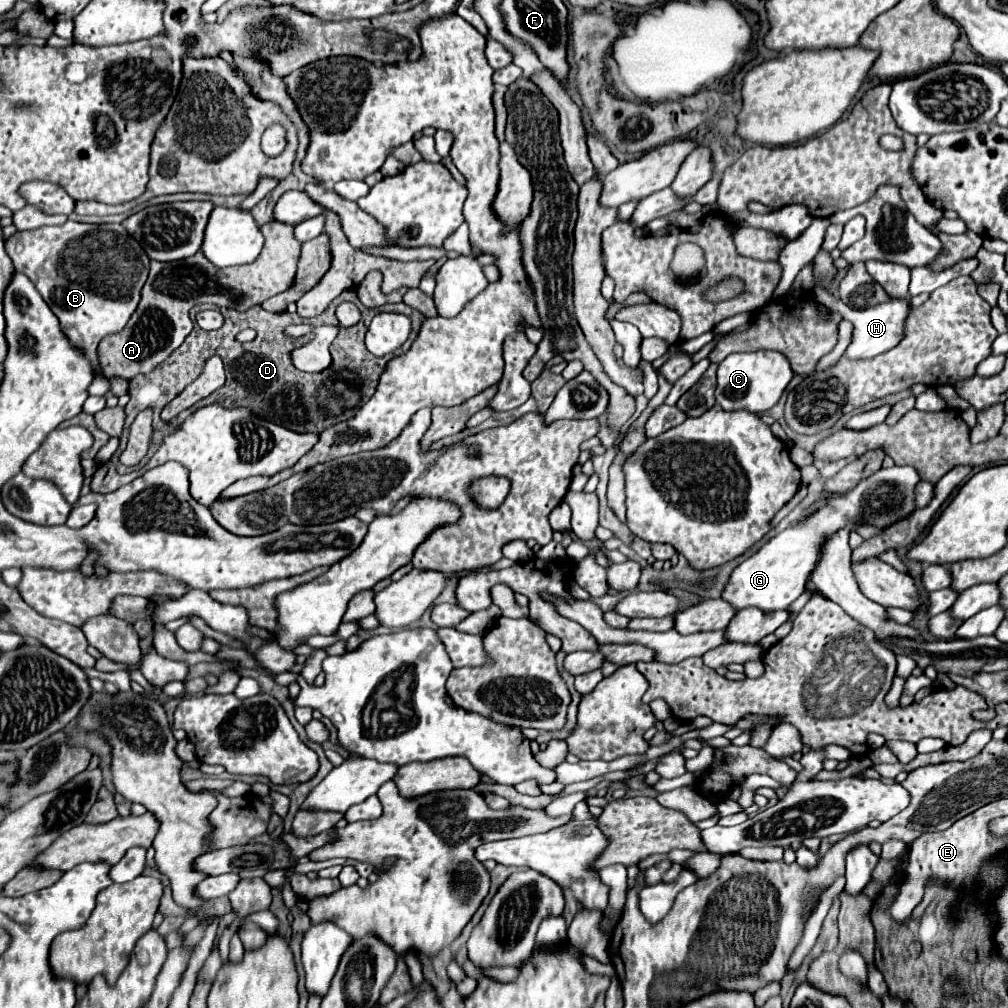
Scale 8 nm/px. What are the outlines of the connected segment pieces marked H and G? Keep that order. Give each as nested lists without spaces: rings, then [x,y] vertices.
[[[814,287],[813,295],[815,299],[826,306],[830,306],[832,310],[836,310],[840,316],[848,318],[854,324],[854,332],[852,332],[852,342],[848,344],[844,356],[850,360],[866,360],[866,358],[874,358],[886,350],[890,350],[892,346],[896,346],[902,336],[904,336],[904,320],[910,312],[910,304],[908,298],[906,300],[890,300],[872,308],[864,308],[864,310],[856,310],[846,306],[838,296],[833,296],[819,287]]]
[[[892,466],[888,470],[878,470],[870,478],[862,480],[854,490],[838,498],[828,498],[828,506],[824,506],[804,522],[786,528],[770,542],[766,542],[754,556],[736,566],[722,590],[722,598],[730,606],[734,606],[734,610],[744,610],[750,606],[764,612],[786,610],[804,592],[810,580],[810,572],[818,562],[820,544],[826,536],[846,526],[848,520],[868,522],[876,528],[884,528],[908,516],[916,508],[914,486],[918,484],[918,480],[920,478],[912,466]]]

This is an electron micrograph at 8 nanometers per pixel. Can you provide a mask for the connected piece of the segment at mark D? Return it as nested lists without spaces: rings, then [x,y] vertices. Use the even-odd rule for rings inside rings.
[[[346,290],[346,292],[342,292],[329,304],[322,316],[316,316],[316,318],[314,318],[314,324],[312,324],[312,326],[338,324],[338,318],[336,318],[334,310],[344,301],[353,302],[360,308],[362,320],[360,320],[358,324],[350,326],[350,328],[340,328],[336,340],[330,344],[332,364],[330,364],[330,368],[326,368],[326,370],[322,370],[322,372],[318,372],[318,374],[300,372],[300,370],[296,370],[296,368],[292,366],[292,362],[290,362],[290,352],[298,346],[298,342],[296,342],[296,338],[286,336],[286,328],[288,328],[290,324],[304,324],[304,318],[298,316],[298,314],[288,314],[288,312],[272,314],[272,312],[266,312],[262,306],[254,306],[252,310],[246,310],[246,312],[236,312],[236,310],[220,308],[220,312],[222,312],[222,316],[224,316],[224,324],[222,324],[220,330],[204,332],[202,328],[194,326],[194,330],[186,336],[184,344],[182,344],[180,348],[176,348],[176,350],[170,354],[168,360],[160,362],[160,366],[156,366],[156,370],[152,370],[152,372],[148,372],[148,374],[138,374],[136,378],[130,380],[130,392],[128,392],[128,394],[130,394],[130,402],[126,404],[126,424],[124,424],[124,432],[122,432],[122,436],[120,436],[120,448],[118,448],[116,454],[112,456],[112,462],[114,462],[114,466],[118,468],[118,472],[120,472],[120,474],[132,472],[132,468],[122,466],[122,464],[118,462],[118,456],[120,456],[120,452],[126,448],[128,430],[130,430],[130,424],[134,422],[136,414],[142,412],[142,410],[146,410],[146,408],[152,408],[152,410],[156,412],[156,420],[158,420],[158,422],[164,422],[164,420],[160,420],[162,408],[164,408],[170,400],[174,400],[174,398],[198,376],[198,372],[202,370],[206,358],[210,358],[210,356],[214,356],[214,354],[218,354],[218,356],[224,360],[224,366],[226,366],[226,384],[224,384],[220,390],[216,390],[210,398],[194,404],[192,408],[188,408],[188,410],[184,410],[182,414],[178,414],[172,422],[168,422],[168,434],[176,432],[178,426],[180,426],[180,422],[184,422],[184,418],[188,418],[188,416],[194,414],[200,406],[206,406],[206,404],[220,404],[220,406],[224,406],[224,408],[246,408],[246,410],[252,410],[252,414],[256,414],[258,418],[264,418],[264,420],[268,420],[268,422],[276,422],[276,424],[280,424],[280,426],[284,426],[284,428],[288,428],[288,430],[294,430],[294,432],[314,432],[314,434],[320,434],[322,430],[326,430],[326,428],[330,428],[330,426],[334,426],[334,424],[338,424],[338,422],[342,422],[342,420],[352,418],[352,416],[358,412],[358,408],[362,408],[362,406],[370,400],[370,396],[374,394],[376,384],[378,384],[378,378],[380,378],[380,374],[384,372],[386,362],[390,360],[390,356],[386,356],[386,358],[376,358],[376,356],[370,354],[370,352],[366,350],[366,346],[364,346],[364,334],[366,334],[366,328],[368,328],[370,320],[374,318],[374,314],[376,314],[376,312],[382,312],[382,310],[402,312],[404,316],[408,316],[408,318],[412,320],[412,334],[410,334],[410,338],[414,338],[414,336],[418,334],[418,328],[420,328],[420,324],[424,322],[424,316],[422,316],[420,312],[412,310],[410,306],[406,306],[404,302],[400,302],[400,304],[384,304],[384,306],[378,308],[378,310],[376,310],[376,308],[366,308],[366,306],[362,306],[363,304],[359,301],[356,290]],[[244,328],[256,330],[256,338],[254,338],[252,342],[238,342],[238,340],[236,340],[236,334],[238,334],[240,330],[244,330]]]

